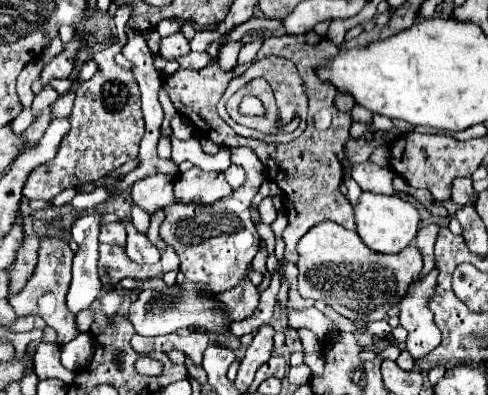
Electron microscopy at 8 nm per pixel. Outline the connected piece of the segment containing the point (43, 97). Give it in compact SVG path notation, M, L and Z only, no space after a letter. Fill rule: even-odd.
M45 88L41 94L35 96L35 102L33 102L33 106L31 106L31 112L33 112L35 116L39 116L39 114L41 114L45 108L49 108L57 98L59 98L59 92L57 92L57 90Z

